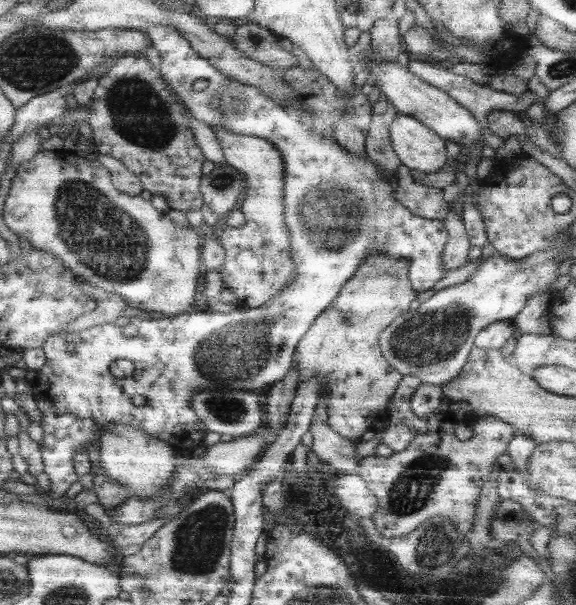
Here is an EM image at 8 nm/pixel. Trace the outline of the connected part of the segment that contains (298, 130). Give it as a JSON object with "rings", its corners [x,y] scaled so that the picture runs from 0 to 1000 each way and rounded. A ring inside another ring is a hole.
{"rings":[[[269,40],[264,41],[255,53],[257,60],[264,63],[267,76],[283,89],[283,101],[280,107],[276,107],[281,114],[283,127],[286,127],[293,140],[306,147],[311,164],[321,170],[321,175],[328,180],[339,197],[356,200],[356,203],[363,203],[366,210],[391,210],[391,213],[398,213],[398,217],[405,217],[405,220],[458,228],[481,241],[481,245],[488,248],[488,255],[495,256],[495,268],[498,268],[500,276],[498,316],[495,316],[498,326],[498,364],[502,379],[505,379],[509,385],[509,426],[512,426],[509,431],[514,435],[514,441],[517,441],[514,445],[517,450],[510,458],[510,463],[503,468],[505,474],[495,478],[491,488],[481,489],[479,494],[465,498],[464,502],[451,509],[425,511],[424,507],[413,506],[410,512],[398,517],[368,516],[359,512],[349,516],[335,514],[302,526],[269,522],[266,527],[260,527],[255,524],[238,531],[241,554],[231,555],[229,559],[217,554],[215,540],[194,534],[167,537],[165,540],[148,544],[141,552],[134,547],[120,549],[115,554],[109,550],[92,552],[75,574],[83,587],[83,598],[75,610],[66,613],[66,630],[64,635],[59,636],[59,643],[63,661],[66,663],[66,673],[73,681],[71,698],[80,709],[78,726],[73,729],[80,782],[87,792],[87,813],[80,815],[85,815],[99,825],[102,825],[102,821],[116,820],[120,810],[137,795],[139,782],[132,774],[132,757],[142,749],[142,745],[155,745],[158,736],[168,736],[172,737],[172,742],[175,740],[177,722],[188,702],[215,699],[217,702],[243,704],[243,707],[250,709],[255,716],[262,716],[266,722],[276,722],[283,729],[299,731],[299,734],[306,737],[306,742],[311,744],[311,749],[321,752],[332,752],[340,739],[354,736],[359,717],[365,712],[361,702],[345,691],[345,684],[337,674],[337,656],[342,655],[342,651],[349,651],[349,648],[356,648],[359,643],[366,645],[366,641],[391,641],[439,648],[443,643],[460,643],[460,640],[467,640],[467,636],[474,640],[484,633],[484,630],[491,630],[507,615],[507,607],[512,602],[514,587],[519,580],[523,564],[526,564],[528,557],[535,554],[535,547],[557,524],[557,517],[564,514],[564,509],[569,504],[575,504],[578,496],[589,488],[599,466],[604,461],[609,461],[613,453],[620,448],[620,443],[625,441],[625,436],[641,426],[644,413],[667,415],[668,423],[672,423],[672,426],[682,426],[682,430],[707,431],[710,436],[708,460],[715,468],[715,476],[722,483],[750,478],[752,471],[769,460],[773,453],[771,440],[766,435],[766,418],[778,398],[778,385],[771,374],[771,367],[762,365],[760,362],[727,359],[689,332],[686,317],[686,309],[689,307],[688,286],[682,286],[679,293],[668,293],[668,288],[655,279],[651,269],[641,266],[641,260],[637,260],[635,255],[630,255],[630,260],[620,260],[620,256],[606,253],[602,246],[595,246],[592,240],[585,240],[585,235],[576,228],[564,226],[557,220],[557,215],[543,217],[536,207],[530,207],[523,202],[519,187],[516,187],[512,180],[505,180],[498,177],[498,174],[491,174],[474,165],[457,147],[450,147],[444,140],[425,140],[422,134],[408,134],[398,124],[391,124],[387,116],[380,114],[366,99],[354,96],[345,84],[335,78],[333,68],[304,43]],[[120,567],[128,567],[128,570],[132,570],[132,580],[128,583],[116,582],[116,570],[120,570]],[[207,593],[224,593],[224,597],[233,600],[236,610],[231,621],[203,625],[193,617],[196,600],[200,600],[200,595],[207,597]],[[238,653],[248,653],[248,656],[253,656],[253,664],[248,673],[241,673],[241,669],[234,666],[234,655]]]}

